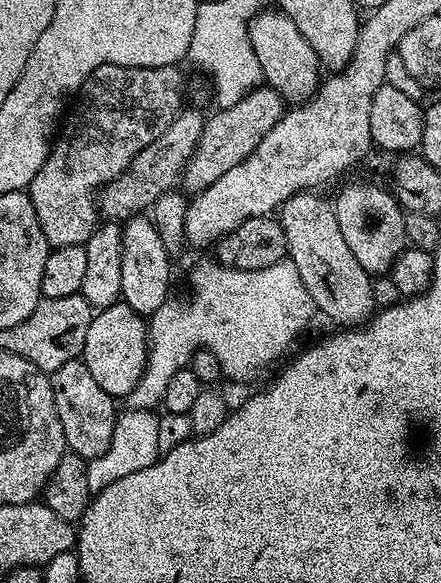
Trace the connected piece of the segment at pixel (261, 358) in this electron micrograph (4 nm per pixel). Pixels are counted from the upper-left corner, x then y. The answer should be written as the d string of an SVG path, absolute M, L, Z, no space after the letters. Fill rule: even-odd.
M216 261L211 262L193 273L192 300L189 303L180 304L176 297L172 297L150 316L148 367L136 388L126 396L129 408L138 411L159 408L164 401L166 385L170 385L170 377L185 370L200 351L214 353L214 357L222 361L225 380L233 379L236 383L244 383L263 367L270 366L299 337L300 330L314 316L310 293L291 261L275 263L256 271L243 271L237 267L223 266Z

